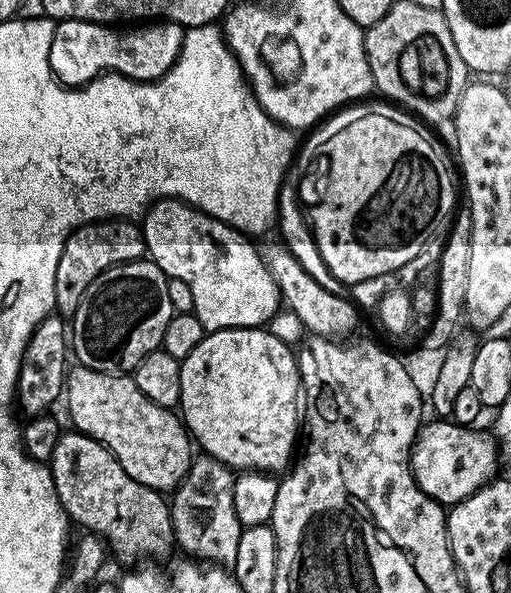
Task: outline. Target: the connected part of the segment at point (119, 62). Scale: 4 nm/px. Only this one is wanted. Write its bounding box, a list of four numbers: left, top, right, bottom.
[49,19,184,87]

